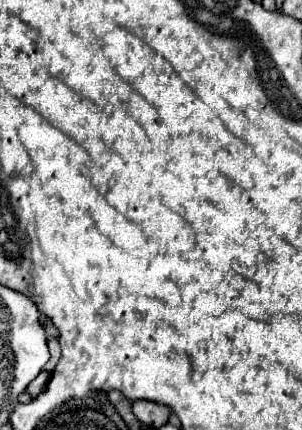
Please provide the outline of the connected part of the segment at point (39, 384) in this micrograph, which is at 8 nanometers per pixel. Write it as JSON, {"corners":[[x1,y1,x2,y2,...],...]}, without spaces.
{"corners":[[41,371,31,383,29,383,29,387,25,389,31,397,37,397,43,389,45,389,45,385,47,385,47,381,49,381,49,373,47,371]]}

